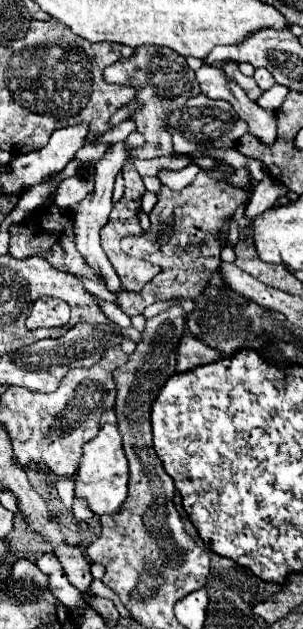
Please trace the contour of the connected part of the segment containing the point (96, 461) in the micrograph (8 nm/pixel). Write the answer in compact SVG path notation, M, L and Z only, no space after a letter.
M105 424L99 430L97 438L87 442L87 446L83 448L81 462L77 466L77 472L73 474L73 482L75 482L73 492L77 498L83 498L89 510L93 510L97 516L115 514L117 510L121 510L127 498L127 478L129 478L129 470L127 470L127 458L121 446L119 430L115 424Z

